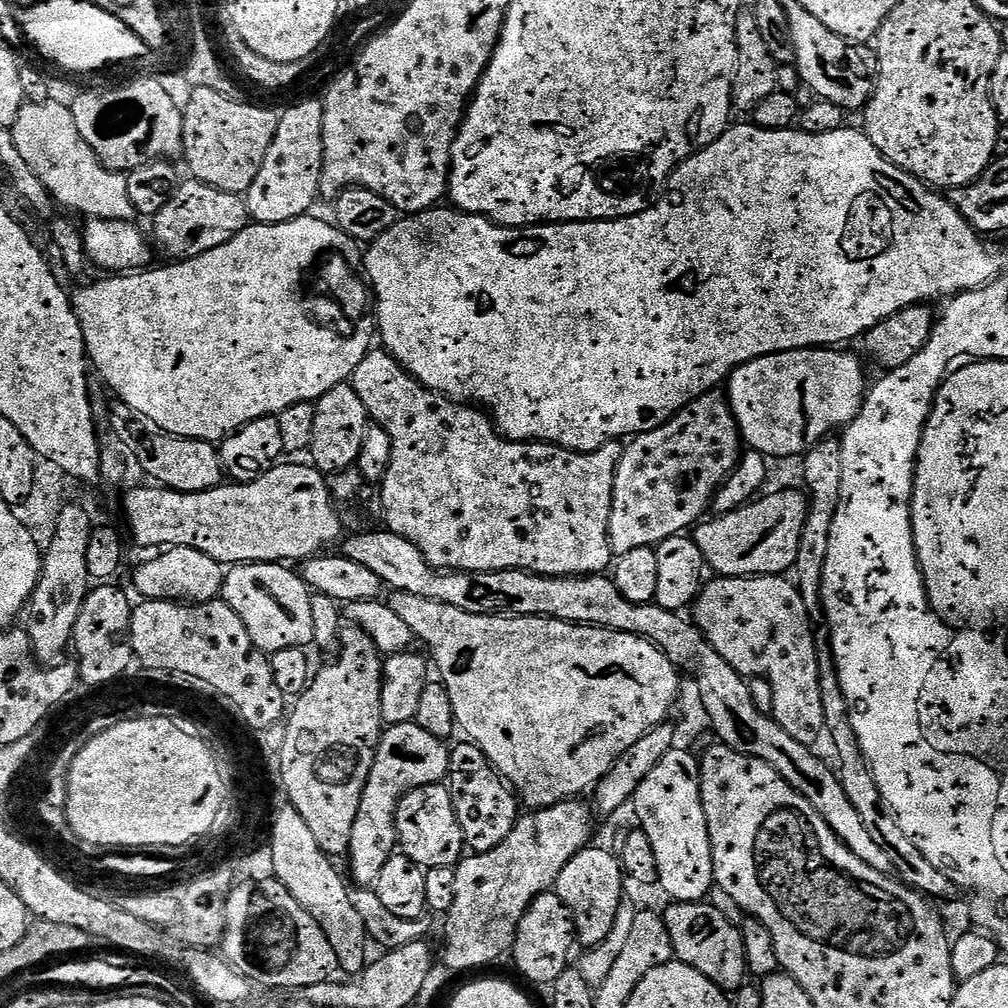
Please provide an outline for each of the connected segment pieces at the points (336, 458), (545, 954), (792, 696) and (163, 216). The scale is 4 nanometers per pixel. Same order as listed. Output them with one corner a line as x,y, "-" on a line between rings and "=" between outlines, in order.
351,383
340,384
325,396
315,401
314,438
310,449
310,460
319,472
331,474
344,472
359,461
366,430
370,427
370,417
362,398
352,388
=
555,891
543,892
526,910
522,922
516,931
516,941
512,943
510,957
516,963
516,968
532,984
551,986
556,979
570,967
568,960
572,956
572,947
578,944
576,919
572,912
562,902
=
784,574
779,576
750,576
747,578
743,576
729,576
723,582
716,583
720,584
705,583
701,587
699,596
694,601
694,609
696,608
694,623
696,627
708,637
708,640
714,646
714,650
718,650
718,654
722,654
722,658
726,658
726,662
730,662
730,666
734,666
734,670
738,670
740,676
768,680
774,690
774,706
770,714
776,719
778,726
782,726
782,730
786,730
786,734
790,734
790,738
794,738
798,742
809,746
816,746
820,736
823,737
825,735
824,723
826,722
826,717
822,714
822,686
820,685
820,675
818,674
820,663
818,662
818,643
816,644
816,636
812,633
813,617
808,611
799,587
=
191,178
185,180
185,184
183,181
177,187
175,194
170,198
170,202
166,202
166,206
154,218
157,240
155,240
155,243
158,245
158,248
158,243
160,243
161,250
168,255
168,258
176,262
201,256
218,246
222,246
226,242
230,242
242,229
247,228
250,223
248,202
241,193
218,190
214,186
203,184
201,180

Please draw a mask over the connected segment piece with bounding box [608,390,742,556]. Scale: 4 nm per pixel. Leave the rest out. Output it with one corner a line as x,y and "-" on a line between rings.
713,390
694,398
694,402
690,402
662,426
643,432
640,436
631,437
614,474
614,494
608,527
613,553
616,556
626,554
630,546
641,543
640,536
659,537
660,524
691,525
697,518
703,517
703,512
712,508
716,492
736,471
741,455
740,427
734,418
732,407
728,404
727,395
720,390

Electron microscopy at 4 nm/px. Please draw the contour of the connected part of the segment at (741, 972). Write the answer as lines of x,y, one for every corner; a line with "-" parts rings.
672,902
667,905
669,907
668,909
663,909
662,915
665,920
666,928
669,930
670,942
673,946
673,955
675,956
675,959
679,961
679,963
690,966
694,970
698,970
698,974
706,974
706,978
710,978
710,982
714,982
717,986
719,986
719,988
724,989
724,991
729,994
732,994
745,987
747,980
744,979
749,979
750,976
748,971
748,959
746,958
746,950
744,949
744,934
743,931
737,927
737,925
736,928
734,925
732,925
731,918
728,917
722,909
715,908
714,905
708,903
709,902

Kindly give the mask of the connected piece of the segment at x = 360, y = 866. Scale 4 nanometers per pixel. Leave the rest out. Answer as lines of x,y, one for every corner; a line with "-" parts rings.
414,722
398,724
383,729
380,745
376,747
374,766
370,766
370,778
358,806
358,818
354,818
354,830
350,834
350,846
346,861
352,867
352,876
360,886
375,885
382,866
397,851
396,808
407,792
415,788
441,783
448,775
450,748
445,741
422,730

